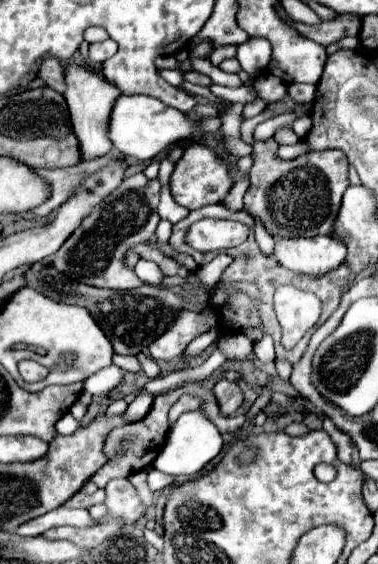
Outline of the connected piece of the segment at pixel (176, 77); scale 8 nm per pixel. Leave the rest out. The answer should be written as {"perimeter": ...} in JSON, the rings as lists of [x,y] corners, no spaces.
{"perimeter":[[[175,68],[175,70],[161,70],[159,74],[161,74],[169,84],[181,88],[181,84],[183,84],[183,74],[185,74],[181,68]]]}

